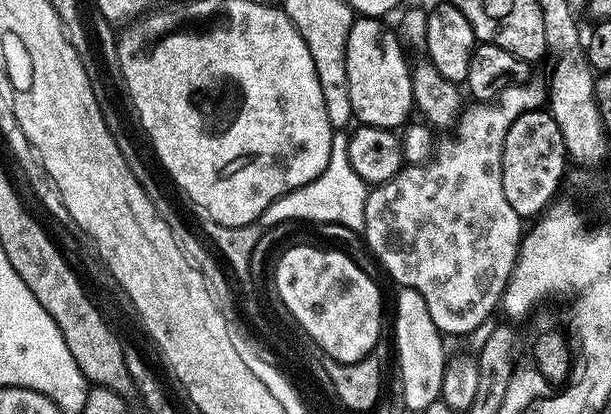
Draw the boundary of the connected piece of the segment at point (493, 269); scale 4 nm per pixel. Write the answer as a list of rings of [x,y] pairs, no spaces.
[[[523,81],[514,83],[511,87],[502,89],[499,95],[491,101],[472,101],[460,111],[454,126],[451,128],[452,135],[448,135],[444,140],[435,144],[432,158],[426,163],[414,163],[400,168],[394,178],[388,183],[377,183],[371,188],[366,197],[366,213],[364,214],[364,229],[362,238],[368,242],[370,250],[376,254],[376,259],[388,270],[390,278],[400,287],[409,287],[418,293],[426,301],[426,309],[430,309],[430,317],[434,317],[434,325],[448,337],[451,335],[471,336],[472,332],[485,326],[492,315],[492,310],[501,306],[504,298],[504,290],[508,284],[508,278],[512,276],[512,270],[516,264],[516,254],[520,251],[520,241],[522,238],[522,227],[520,223],[522,216],[514,213],[514,208],[510,206],[510,201],[506,201],[506,192],[502,190],[502,149],[506,141],[506,133],[514,121],[527,111],[534,111],[543,108],[546,103],[545,84],[532,83],[533,81]]]

